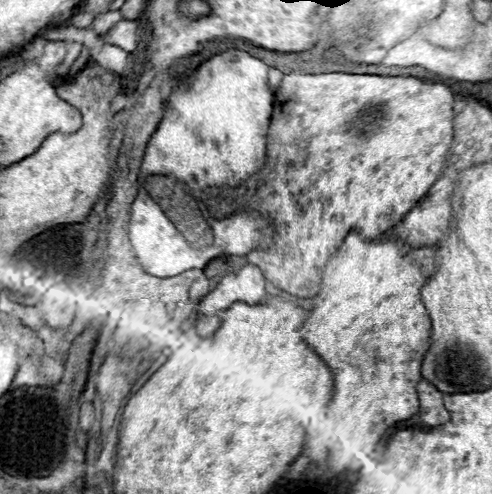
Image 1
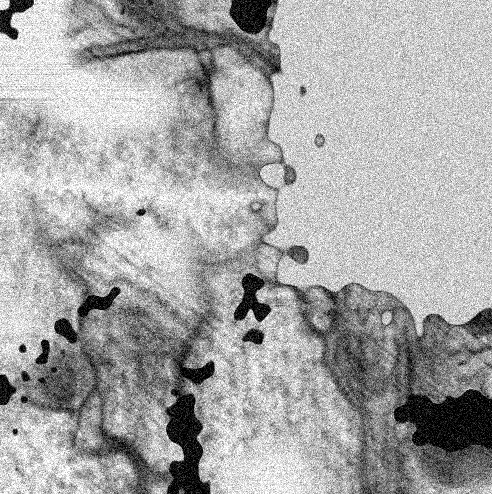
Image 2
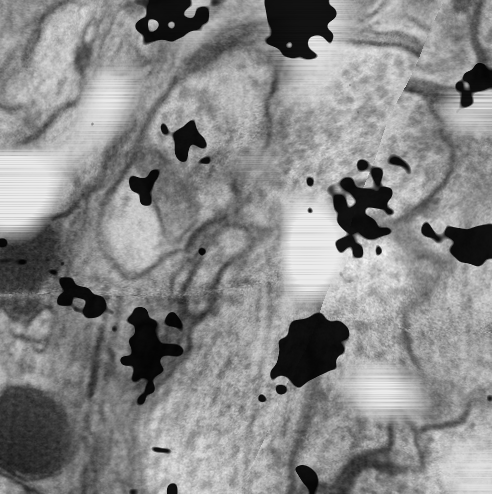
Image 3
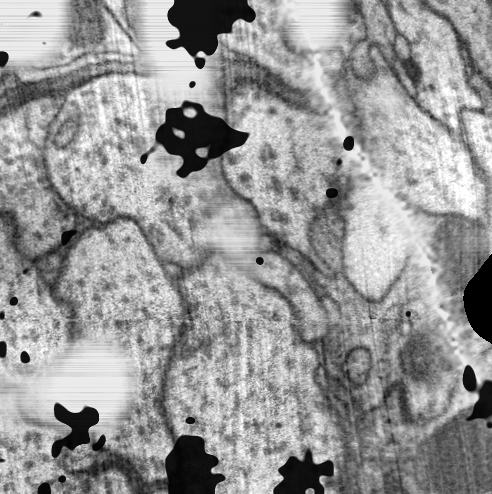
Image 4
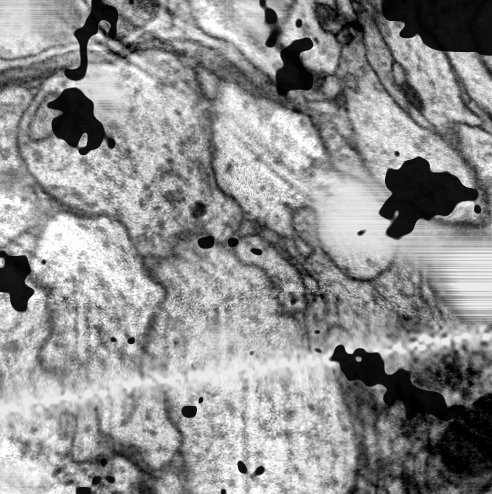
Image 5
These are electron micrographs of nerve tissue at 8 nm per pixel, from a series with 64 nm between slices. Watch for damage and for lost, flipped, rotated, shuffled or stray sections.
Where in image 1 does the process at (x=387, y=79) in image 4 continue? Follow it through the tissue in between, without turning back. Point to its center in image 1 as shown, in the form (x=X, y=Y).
(x=51, y=190)

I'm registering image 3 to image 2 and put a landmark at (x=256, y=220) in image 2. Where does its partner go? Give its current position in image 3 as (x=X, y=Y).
(x=246, y=207)

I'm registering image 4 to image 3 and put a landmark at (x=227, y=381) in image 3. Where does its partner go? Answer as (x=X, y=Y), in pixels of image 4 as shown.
(x=268, y=408)

